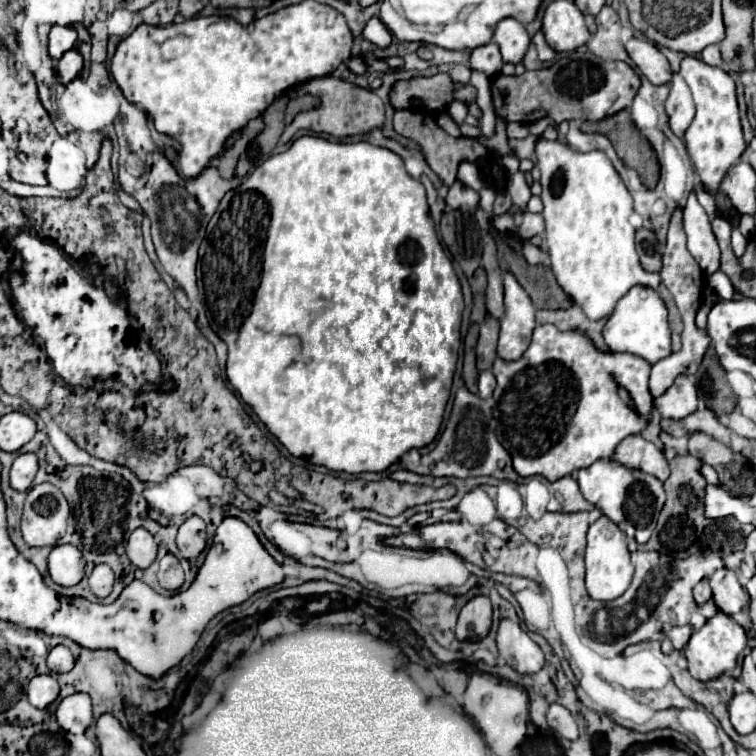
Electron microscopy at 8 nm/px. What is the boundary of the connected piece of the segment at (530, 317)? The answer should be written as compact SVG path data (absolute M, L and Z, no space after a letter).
M512 273L504 275L504 303L506 313L500 319L498 357L504 361L518 361L530 345L536 327L536 309Z

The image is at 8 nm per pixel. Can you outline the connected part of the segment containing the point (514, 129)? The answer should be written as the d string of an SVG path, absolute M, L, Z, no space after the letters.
M508 123L506 125L506 133L508 133L510 139L526 137L528 135L528 125L524 125L524 123Z

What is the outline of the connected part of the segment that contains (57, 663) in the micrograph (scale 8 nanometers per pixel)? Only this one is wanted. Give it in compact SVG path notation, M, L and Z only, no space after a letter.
M58 645L48 653L48 667L54 673L68 673L74 667L74 657L68 647Z

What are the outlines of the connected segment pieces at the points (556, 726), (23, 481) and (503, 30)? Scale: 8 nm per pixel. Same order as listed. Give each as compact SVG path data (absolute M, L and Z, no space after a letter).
M558 703L550 705L550 709L548 709L548 725L570 741L578 739L578 725L576 725L574 717L570 715L570 711L566 707L562 707Z
M34 453L18 455L10 469L10 487L16 491L28 491L38 471L38 459Z
M512 17L502 19L496 29L494 29L494 37L492 41L498 43L500 53L504 63L520 63L528 45L530 45L530 35L526 33L524 25Z

